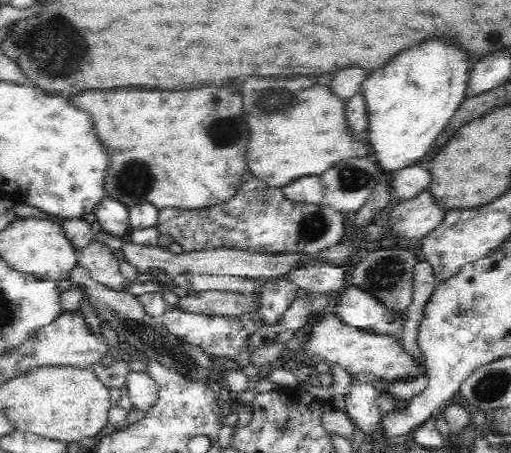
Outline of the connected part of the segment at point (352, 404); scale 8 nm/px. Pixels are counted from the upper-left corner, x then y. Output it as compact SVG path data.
M364 374L350 375L353 379L350 380L350 389L346 391L344 397L345 412L353 421L353 424L360 428L362 433L374 435L378 431L378 427L380 427L383 416L380 414L376 404L376 397L380 393L368 383L377 379L374 376Z

